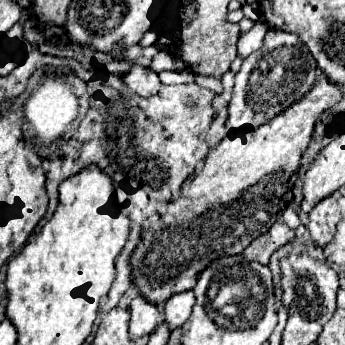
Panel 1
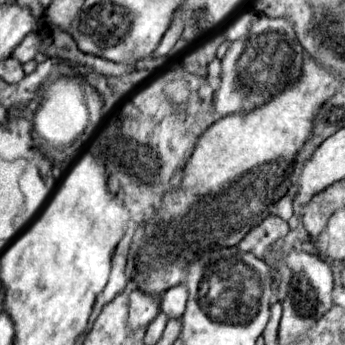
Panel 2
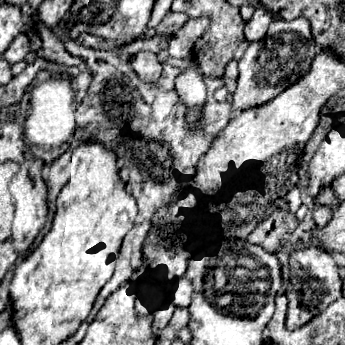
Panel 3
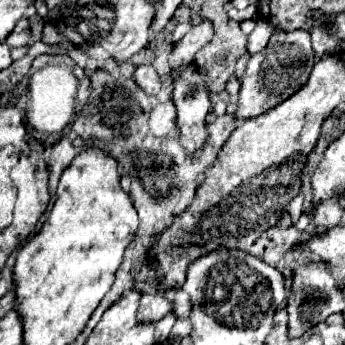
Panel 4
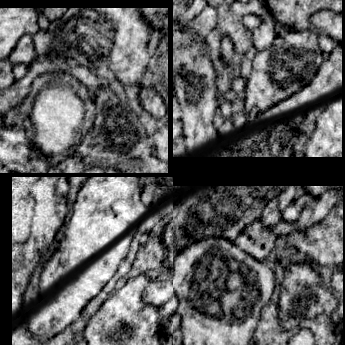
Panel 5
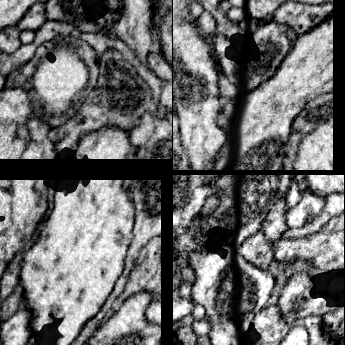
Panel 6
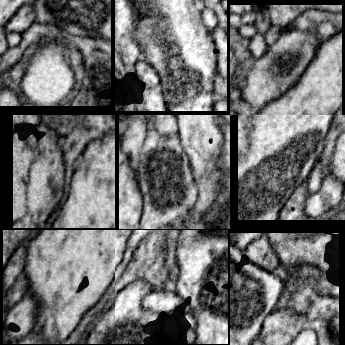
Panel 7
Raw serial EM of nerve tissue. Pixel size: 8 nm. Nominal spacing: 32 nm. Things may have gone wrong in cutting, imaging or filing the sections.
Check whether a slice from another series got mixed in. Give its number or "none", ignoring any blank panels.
none

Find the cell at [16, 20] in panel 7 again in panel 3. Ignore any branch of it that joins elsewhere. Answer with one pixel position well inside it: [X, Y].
[20, 48]

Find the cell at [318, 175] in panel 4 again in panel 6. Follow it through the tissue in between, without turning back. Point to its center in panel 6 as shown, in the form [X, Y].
[321, 165]

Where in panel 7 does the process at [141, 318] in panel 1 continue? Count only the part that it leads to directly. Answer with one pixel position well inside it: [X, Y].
[160, 301]

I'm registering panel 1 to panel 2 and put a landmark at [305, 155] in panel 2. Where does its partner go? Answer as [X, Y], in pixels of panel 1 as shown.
[310, 160]

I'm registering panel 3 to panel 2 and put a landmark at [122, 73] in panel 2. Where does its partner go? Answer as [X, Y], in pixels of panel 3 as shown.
[111, 49]

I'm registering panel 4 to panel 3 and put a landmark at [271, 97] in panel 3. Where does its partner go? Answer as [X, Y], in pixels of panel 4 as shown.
[271, 110]

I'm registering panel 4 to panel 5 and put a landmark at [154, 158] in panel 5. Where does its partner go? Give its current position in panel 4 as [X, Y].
[148, 132]

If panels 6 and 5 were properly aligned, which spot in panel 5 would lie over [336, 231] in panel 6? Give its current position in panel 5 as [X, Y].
[332, 225]

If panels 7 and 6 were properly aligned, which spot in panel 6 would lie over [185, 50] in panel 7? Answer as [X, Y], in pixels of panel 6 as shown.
[186, 53]

